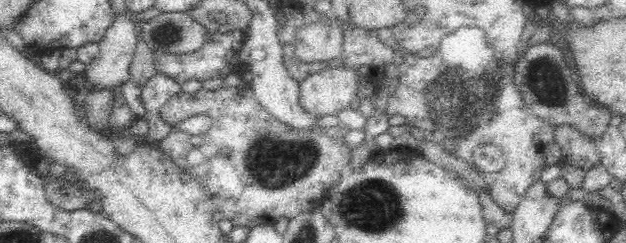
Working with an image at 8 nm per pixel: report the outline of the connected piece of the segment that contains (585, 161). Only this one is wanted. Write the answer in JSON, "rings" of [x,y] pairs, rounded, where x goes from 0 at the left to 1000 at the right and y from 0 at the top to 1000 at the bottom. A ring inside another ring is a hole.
{"rings":[[[891,519],[885,543],[885,584],[891,584],[898,609],[898,675],[930,691],[933,708],[958,675],[958,626],[952,617],[952,584],[933,560],[927,535],[917,535],[914,519]]]}

